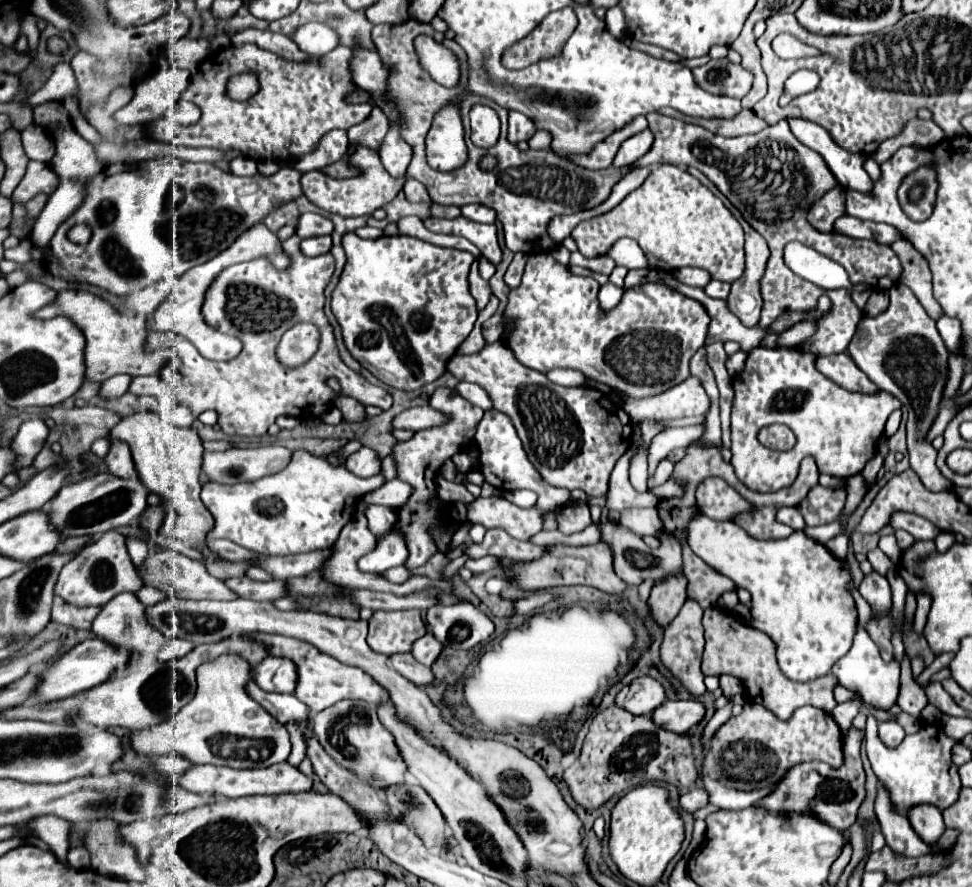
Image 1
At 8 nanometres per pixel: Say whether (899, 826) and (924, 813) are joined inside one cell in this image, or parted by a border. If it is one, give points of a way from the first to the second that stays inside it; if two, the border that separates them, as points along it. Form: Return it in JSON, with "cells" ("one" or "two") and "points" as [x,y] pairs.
{"cells":"two","points":[[906,815],[908,816],[911,826],[913,826],[913,830],[915,830],[915,832],[927,844],[933,846]]}

